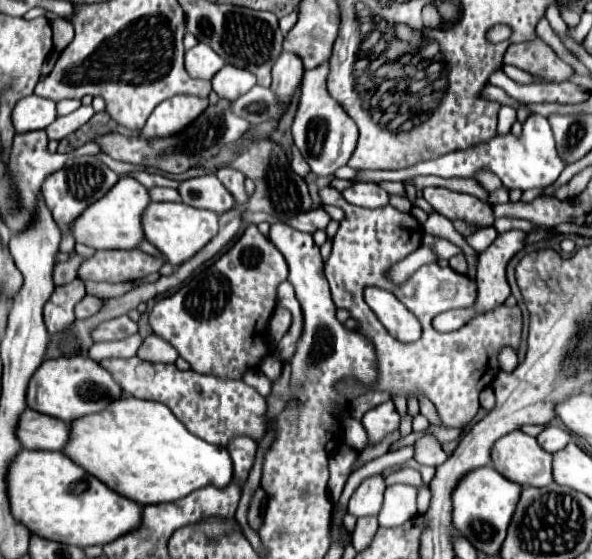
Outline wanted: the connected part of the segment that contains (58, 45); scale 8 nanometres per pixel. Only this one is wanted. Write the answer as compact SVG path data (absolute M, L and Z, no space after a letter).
M57 19L52 25L53 31L53 48L57 53L70 43L70 39L74 37L74 29L72 24L64 19Z

